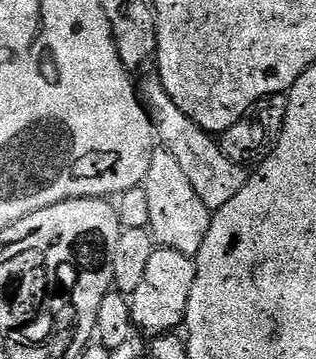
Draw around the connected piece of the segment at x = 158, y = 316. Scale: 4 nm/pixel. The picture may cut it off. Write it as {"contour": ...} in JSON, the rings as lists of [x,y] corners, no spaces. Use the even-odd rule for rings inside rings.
{"contour":[[[155,248],[152,260],[144,270],[144,280],[134,293],[129,294],[135,330],[142,332],[143,329],[149,335],[175,332],[186,320],[188,299],[192,295],[195,279],[196,261],[193,256],[176,250]]]}

